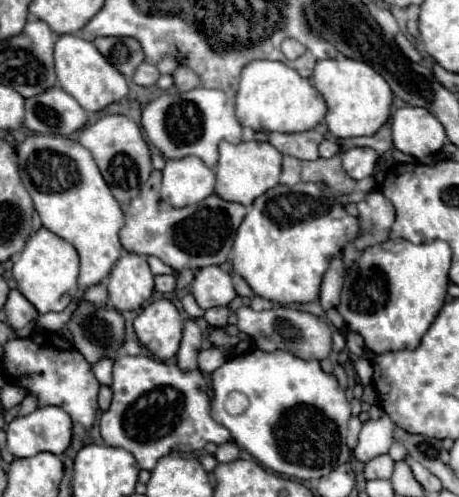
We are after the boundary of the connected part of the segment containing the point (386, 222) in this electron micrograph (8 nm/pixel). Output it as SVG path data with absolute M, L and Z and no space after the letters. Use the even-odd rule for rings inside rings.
M377 189L369 191L367 197L361 203L357 203L357 209L359 209L359 217L361 217L359 221L361 221L363 233L343 249L345 269L349 269L353 257L357 259L357 253L361 249L365 249L369 245L385 243L389 239L389 231L395 221L393 203Z

